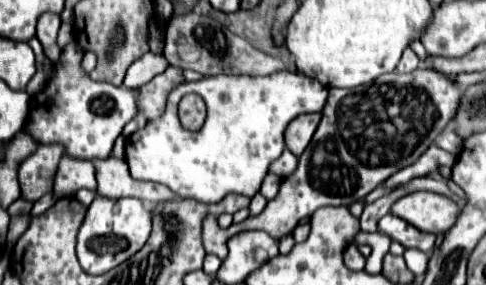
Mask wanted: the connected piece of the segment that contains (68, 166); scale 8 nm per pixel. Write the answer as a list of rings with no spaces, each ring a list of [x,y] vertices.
[[[63,155],[53,183],[54,195],[69,196],[83,187],[97,189],[93,163],[87,159],[75,159],[71,155]]]

